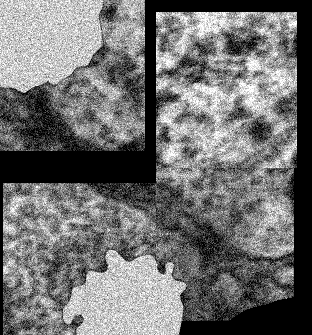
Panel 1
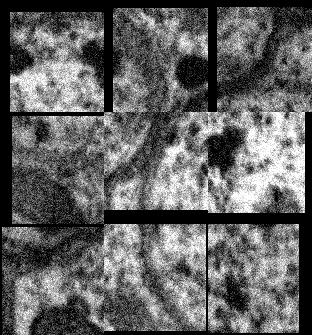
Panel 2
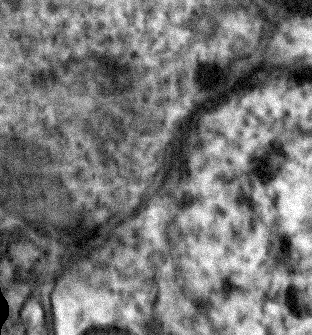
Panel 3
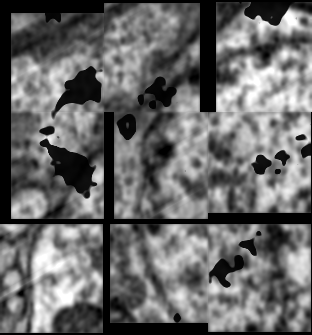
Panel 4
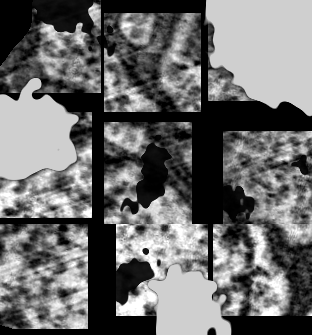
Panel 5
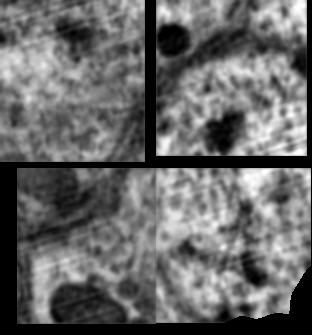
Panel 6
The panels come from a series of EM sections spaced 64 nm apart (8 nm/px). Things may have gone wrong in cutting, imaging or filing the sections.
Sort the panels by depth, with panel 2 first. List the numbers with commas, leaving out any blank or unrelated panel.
2, 6, 3, 1, 5, 4

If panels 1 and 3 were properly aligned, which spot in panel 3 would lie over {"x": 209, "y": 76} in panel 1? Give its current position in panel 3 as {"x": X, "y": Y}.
{"x": 268, "y": 264}

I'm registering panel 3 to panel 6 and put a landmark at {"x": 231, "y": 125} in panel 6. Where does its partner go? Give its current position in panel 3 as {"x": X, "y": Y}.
{"x": 272, "y": 160}

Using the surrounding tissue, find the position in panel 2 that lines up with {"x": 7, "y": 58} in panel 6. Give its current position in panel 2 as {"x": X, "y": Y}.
{"x": 32, "y": 80}

